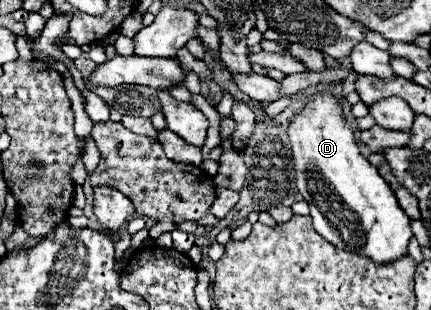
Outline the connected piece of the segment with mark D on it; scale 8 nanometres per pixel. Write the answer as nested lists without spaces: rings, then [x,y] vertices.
[[[316,92],[314,96],[308,98],[306,106],[290,118],[286,134],[292,144],[296,186],[302,198],[310,202],[310,216],[314,222],[314,230],[336,248],[368,256],[378,264],[390,264],[402,258],[406,254],[408,240],[412,238],[410,218],[406,218],[406,214],[398,206],[398,200],[390,190],[388,182],[360,154],[356,134],[344,120],[340,100],[332,92]]]

